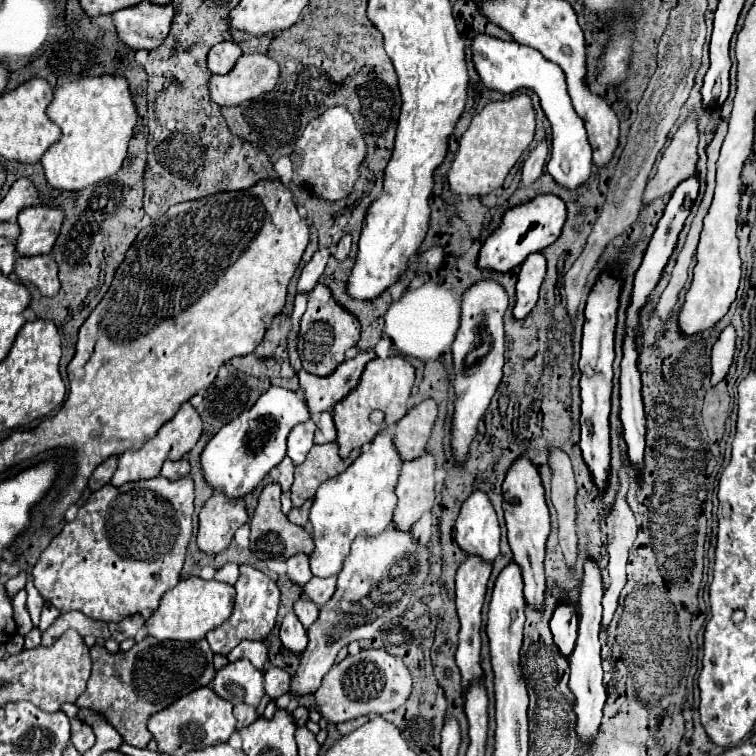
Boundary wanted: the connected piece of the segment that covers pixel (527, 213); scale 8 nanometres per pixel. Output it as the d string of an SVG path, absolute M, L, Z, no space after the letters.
M541 194L535 196L533 200L509 208L501 224L485 238L481 244L479 256L477 256L477 268L481 270L493 270L493 272L509 272L515 266L519 266L531 252L541 252L549 244L553 244L559 238L559 232L565 224L567 210L565 202L559 196L549 196Z

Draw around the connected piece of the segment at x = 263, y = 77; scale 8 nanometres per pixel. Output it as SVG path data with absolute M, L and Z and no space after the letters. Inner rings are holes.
M243 54L229 74L211 76L211 100L219 106L237 106L271 92L277 80L279 64L275 60L265 54Z

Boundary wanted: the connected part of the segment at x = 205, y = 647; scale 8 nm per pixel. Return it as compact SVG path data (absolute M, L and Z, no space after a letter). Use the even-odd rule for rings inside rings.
M147 636L127 652L119 650L117 654L111 654L101 644L95 644L89 652L93 662L91 678L75 706L99 712L123 736L123 740L135 748L147 748L151 740L147 720L155 712L167 708L195 688L207 686L215 676L213 652L205 638L197 642L157 642Z

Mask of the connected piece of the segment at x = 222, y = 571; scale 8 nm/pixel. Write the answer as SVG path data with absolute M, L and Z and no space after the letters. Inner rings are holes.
M225 564L225 566L219 568L217 574L215 574L215 580L227 582L227 584L235 584L237 578L239 578L239 566L237 566L237 564Z

